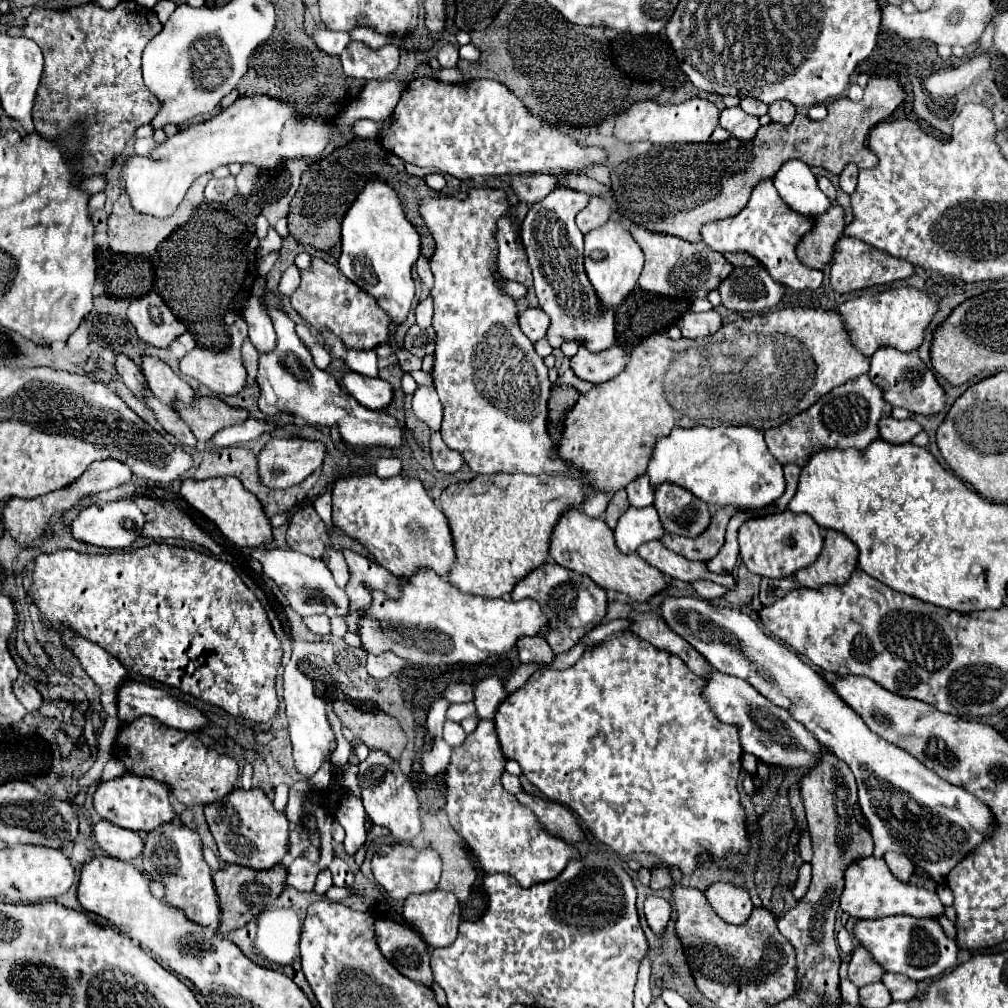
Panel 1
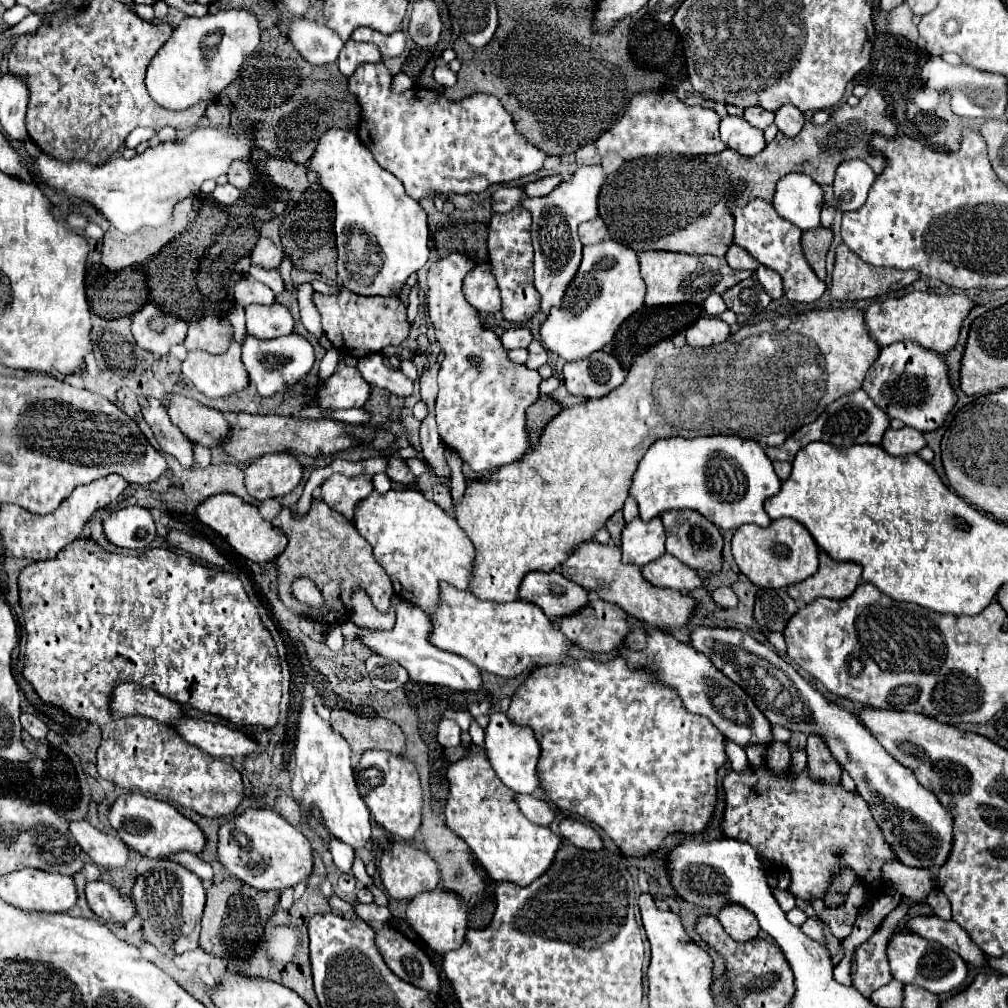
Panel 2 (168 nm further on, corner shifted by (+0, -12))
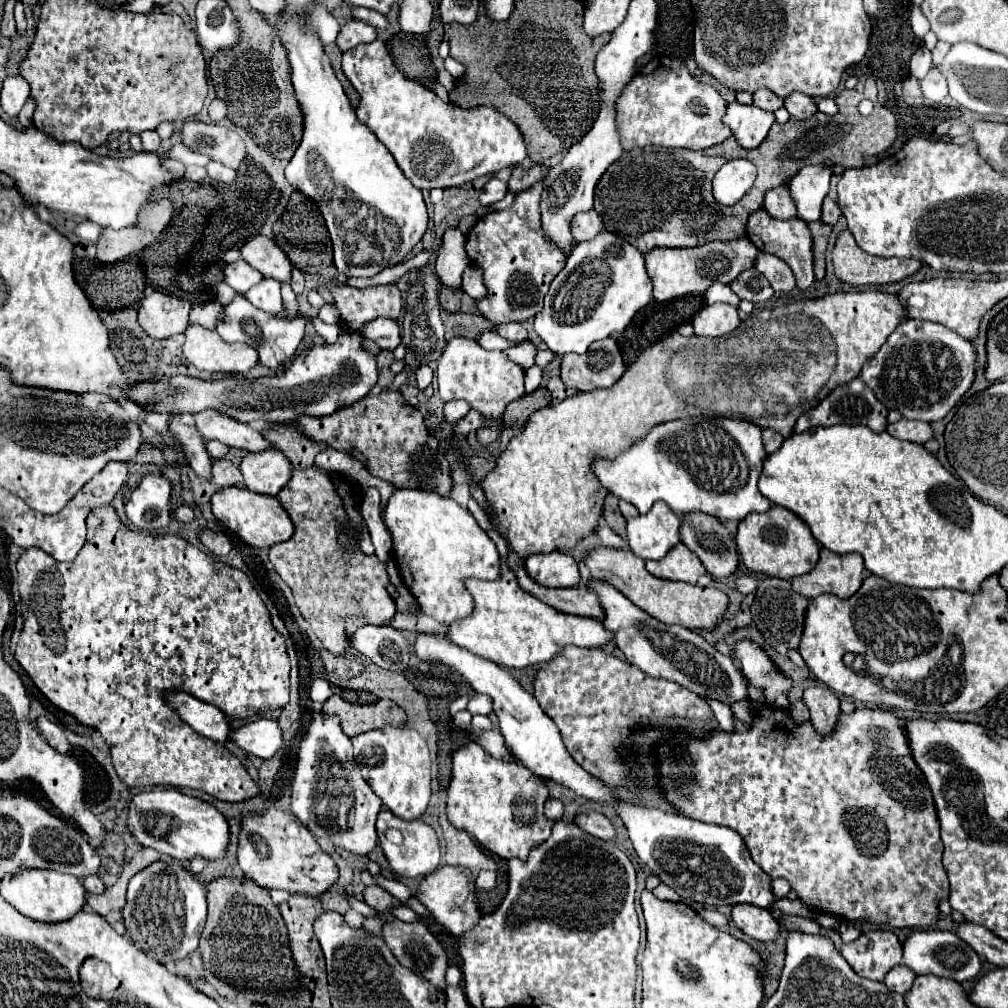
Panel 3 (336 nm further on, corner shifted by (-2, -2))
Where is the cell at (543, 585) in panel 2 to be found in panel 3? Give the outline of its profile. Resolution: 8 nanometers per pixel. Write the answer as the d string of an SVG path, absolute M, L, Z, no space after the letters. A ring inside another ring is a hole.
M536 553L528 555L524 563L528 575L544 587L576 587L580 583L578 565L566 553Z

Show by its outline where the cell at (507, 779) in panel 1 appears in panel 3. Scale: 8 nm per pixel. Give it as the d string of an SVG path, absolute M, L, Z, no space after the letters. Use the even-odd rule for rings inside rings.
M548 799L546 801L546 805L544 805L544 815L548 817L548 819L552 819L552 821L560 821L562 819L562 801L558 801L558 799Z

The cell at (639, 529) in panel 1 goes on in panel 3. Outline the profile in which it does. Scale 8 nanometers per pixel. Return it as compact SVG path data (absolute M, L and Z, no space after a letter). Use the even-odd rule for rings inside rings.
M654 503L646 515L628 521L628 545L642 559L662 559L680 541L682 517L666 503Z

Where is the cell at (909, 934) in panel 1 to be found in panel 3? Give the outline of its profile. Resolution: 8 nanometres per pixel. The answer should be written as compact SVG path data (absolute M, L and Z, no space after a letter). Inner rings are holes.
M928 929L928 931L912 931L910 937L904 943L904 965L908 965L910 969L914 969L918 975L930 973L930 975L938 975L938 977L946 977L946 979L954 979L954 981L970 981L976 979L982 971L982 961L978 957L978 953L972 951L972 947L962 941L956 933L950 931L936 931L936 929Z

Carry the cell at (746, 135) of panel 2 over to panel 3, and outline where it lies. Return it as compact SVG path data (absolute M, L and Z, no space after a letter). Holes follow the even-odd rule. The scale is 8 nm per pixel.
M730 103L724 115L724 125L732 129L732 135L736 137L738 145L744 149L758 147L766 139L774 121L774 113L742 103Z

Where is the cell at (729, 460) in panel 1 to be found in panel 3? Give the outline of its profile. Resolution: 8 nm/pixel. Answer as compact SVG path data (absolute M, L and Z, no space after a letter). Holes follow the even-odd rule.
M698 415L658 423L644 439L630 445L628 451L624 451L616 459L592 459L590 469L594 469L596 479L608 493L632 503L640 513L648 513L656 501L666 501L668 507L678 515L700 511L722 521L742 521L748 513L762 513L770 509L770 503L758 491L758 477L762 471L764 455L766 451L762 445L760 427L756 427L754 423L744 419L710 419L710 415Z

